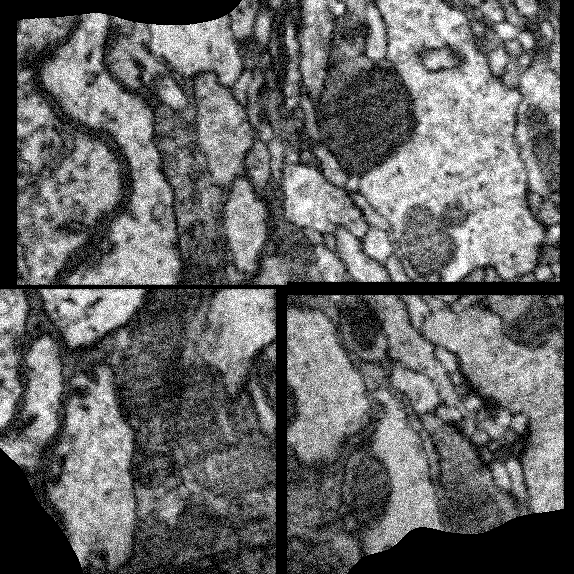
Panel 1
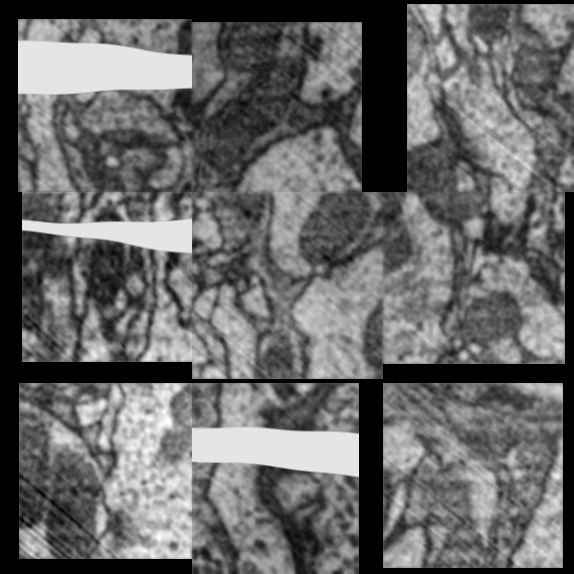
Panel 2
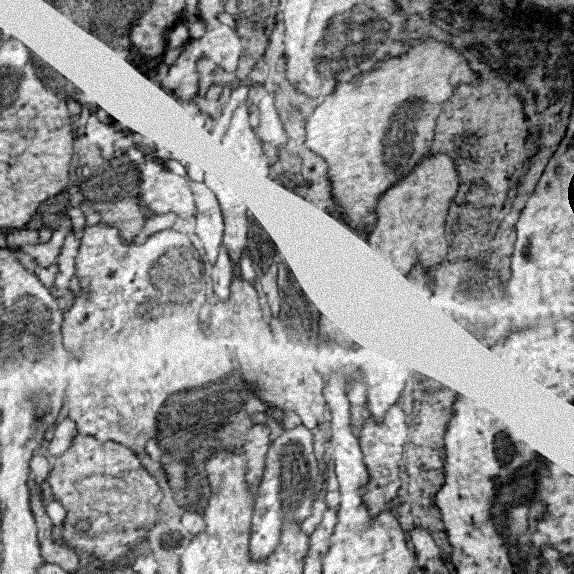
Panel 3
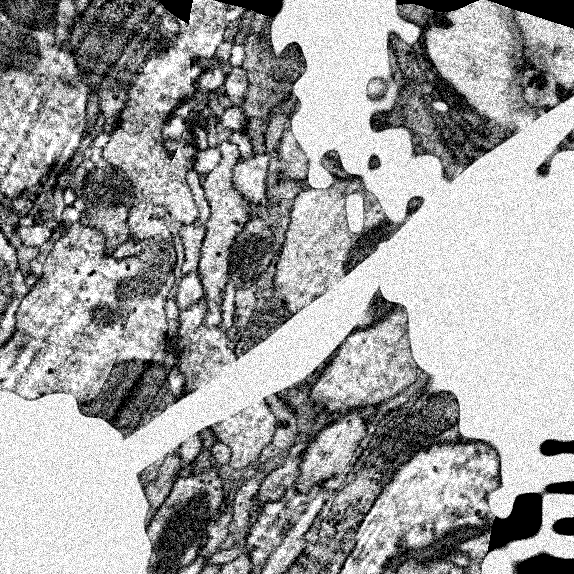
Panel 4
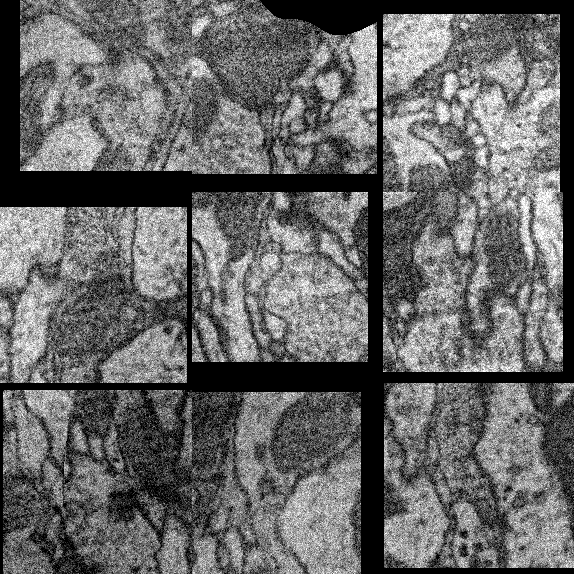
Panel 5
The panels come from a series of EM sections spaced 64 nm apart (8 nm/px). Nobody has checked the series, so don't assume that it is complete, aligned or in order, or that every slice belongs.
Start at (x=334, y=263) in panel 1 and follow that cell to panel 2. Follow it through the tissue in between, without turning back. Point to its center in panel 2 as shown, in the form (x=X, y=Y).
(x=501, y=50)

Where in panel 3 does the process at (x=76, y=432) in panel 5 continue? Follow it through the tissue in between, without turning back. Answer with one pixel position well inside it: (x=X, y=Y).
(x=247, y=272)

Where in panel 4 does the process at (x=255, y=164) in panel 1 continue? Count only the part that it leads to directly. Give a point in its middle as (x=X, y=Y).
(x=274, y=487)

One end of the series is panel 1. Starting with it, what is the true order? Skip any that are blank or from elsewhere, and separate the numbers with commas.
1, 4, 2, 3, 5

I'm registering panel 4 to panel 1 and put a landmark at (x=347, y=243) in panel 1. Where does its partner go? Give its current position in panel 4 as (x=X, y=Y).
(x=209, y=320)

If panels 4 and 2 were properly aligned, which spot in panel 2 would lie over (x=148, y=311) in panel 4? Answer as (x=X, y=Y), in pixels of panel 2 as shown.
(x=413, y=94)

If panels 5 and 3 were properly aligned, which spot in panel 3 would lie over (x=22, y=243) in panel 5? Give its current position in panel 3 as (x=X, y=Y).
(x=411, y=224)

